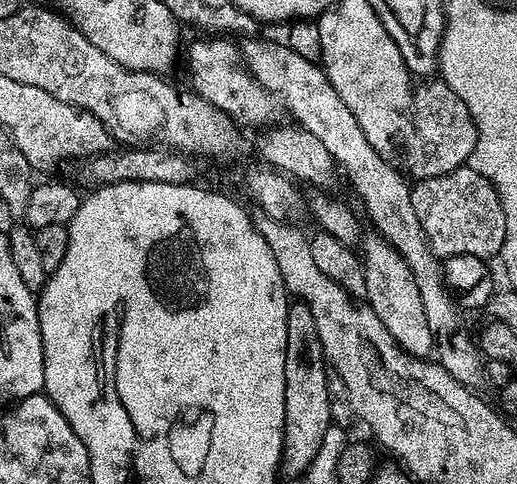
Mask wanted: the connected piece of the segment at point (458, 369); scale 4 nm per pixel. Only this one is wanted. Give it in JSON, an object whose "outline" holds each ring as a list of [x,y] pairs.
{"outline":[[[246,38],[241,41],[242,59],[250,73],[276,97],[281,105],[290,110],[299,128],[308,130],[308,134],[316,134],[324,146],[328,146],[328,154],[332,154],[335,165],[342,166],[347,176],[354,183],[354,188],[362,198],[362,204],[374,222],[373,231],[384,237],[404,258],[404,262],[412,270],[416,278],[416,286],[420,290],[420,302],[424,302],[424,318],[428,318],[428,326],[436,336],[436,360],[442,365],[458,384],[478,386],[484,380],[484,356],[479,345],[469,340],[462,332],[454,332],[458,328],[459,305],[442,277],[443,261],[434,255],[424,238],[424,230],[420,230],[420,222],[416,212],[410,205],[411,185],[406,184],[401,174],[390,165],[391,161],[376,150],[372,150],[372,142],[364,138],[364,130],[360,130],[360,122],[340,102],[340,94],[328,82],[325,71],[315,61],[300,58],[296,50],[274,40],[258,40]]]}

